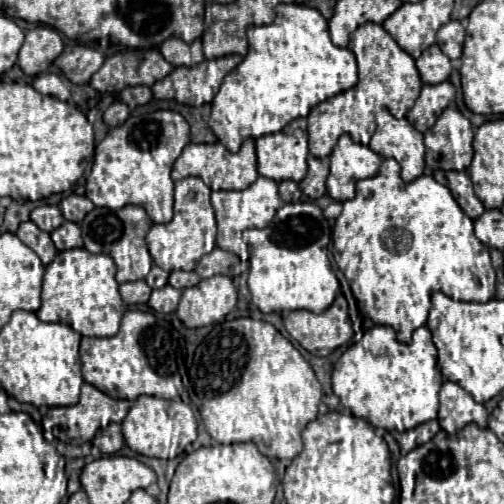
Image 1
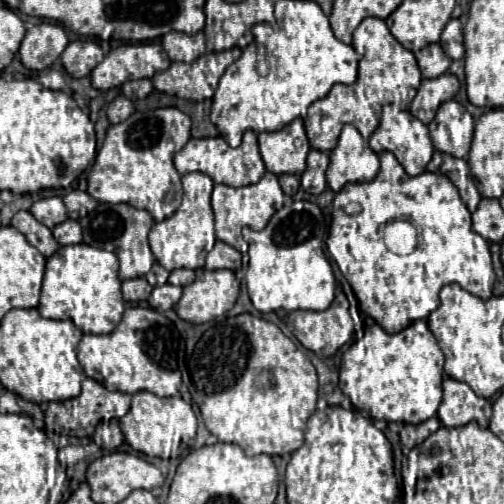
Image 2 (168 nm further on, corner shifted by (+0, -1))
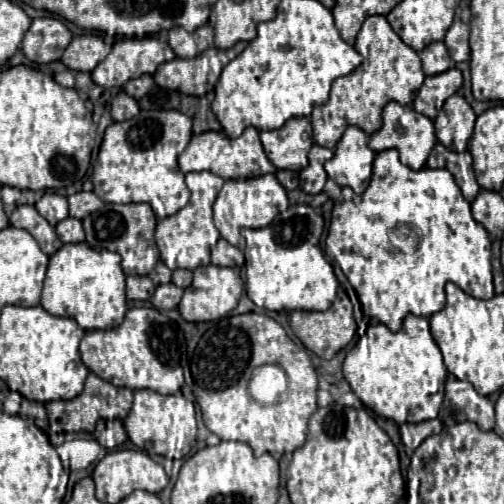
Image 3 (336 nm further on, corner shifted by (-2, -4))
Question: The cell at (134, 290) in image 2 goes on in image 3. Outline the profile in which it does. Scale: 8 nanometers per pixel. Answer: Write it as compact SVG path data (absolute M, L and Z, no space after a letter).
M127 276L127 298L129 300L149 300L155 292L155 284L149 276Z

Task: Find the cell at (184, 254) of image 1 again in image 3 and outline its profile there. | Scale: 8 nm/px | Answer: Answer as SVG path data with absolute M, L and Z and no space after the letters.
M189 172L187 176L187 186L191 190L191 200L185 208L181 208L177 214L167 216L157 222L155 230L155 242L161 254L161 260L171 268L187 268L195 270L199 266L209 264L209 254L211 248L219 240L219 230L213 224L213 202L223 186L223 178L219 178L213 172Z

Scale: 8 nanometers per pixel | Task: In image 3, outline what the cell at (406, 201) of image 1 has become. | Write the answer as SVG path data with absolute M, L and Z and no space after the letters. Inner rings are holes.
M395 148L383 150L383 152L379 152L379 154L375 156L371 182L369 182L369 186L367 186L367 190L365 190L363 194L355 194L355 192L351 192L351 188L343 188L343 190L341 190L341 196L335 200L335 206L333 206L331 226L329 226L327 240L325 240L325 254L330 261L337 264L341 270L345 272L347 280L351 282L351 286L355 288L355 292L357 292L357 296L359 296L359 302L361 302L361 306L363 306L363 314L377 318L379 322L383 322L383 324L385 324L387 328L391 328L393 332L397 332L397 330L401 328L403 318L405 318L407 314L433 316L435 312L443 310L443 306L445 306L445 290L443 290L443 288L445 288L447 282L453 282L453 284L461 286L463 292L467 292L469 296L475 296L475 298L485 298L485 300L487 300L487 298L493 298L493 296L495 296L491 266L491 237L487 234L487 230L485 230L479 222L475 222L475 218L471 216L471 206L469 206L469 202L463 198L463 194L461 194L459 186L455 184L451 172L445 170L445 168L421 168L421 170L411 170L409 166L403 166L403 164L399 162L399 152L397 152ZM393 228L399 237L415 236L418 238L419 246L417 246L417 250L415 250L413 254L401 254L401 252L391 244L389 232L391 232Z

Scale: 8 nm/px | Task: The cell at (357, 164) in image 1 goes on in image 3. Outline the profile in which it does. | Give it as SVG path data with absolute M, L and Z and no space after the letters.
M347 126L335 148L335 156L325 162L325 170L339 186L349 186L361 194L371 180L371 164L375 152L369 148L369 136L357 126Z

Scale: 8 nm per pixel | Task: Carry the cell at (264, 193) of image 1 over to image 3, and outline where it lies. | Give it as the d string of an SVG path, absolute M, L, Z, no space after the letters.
M275 174L255 176L255 178L247 178L247 180L225 180L225 184L223 184L223 188L217 194L217 200L213 204L215 226L229 244L243 250L245 242L243 242L239 230L241 228L263 228L263 226L271 224L271 220L279 212L287 210L287 206L289 206L287 190L279 184Z

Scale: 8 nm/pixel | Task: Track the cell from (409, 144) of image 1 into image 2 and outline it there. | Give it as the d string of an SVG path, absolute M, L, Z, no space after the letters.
M385 105L383 107L381 123L375 129L375 133L371 135L369 147L375 153L393 151L393 155L397 155L397 161L405 167L405 173L407 175L421 175L425 171L427 163L433 157L433 143L431 143L431 137L429 137L427 127L419 119L415 119L409 111L399 111L399 109L393 109L391 105Z

